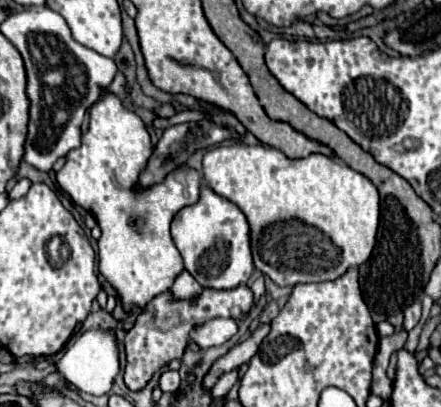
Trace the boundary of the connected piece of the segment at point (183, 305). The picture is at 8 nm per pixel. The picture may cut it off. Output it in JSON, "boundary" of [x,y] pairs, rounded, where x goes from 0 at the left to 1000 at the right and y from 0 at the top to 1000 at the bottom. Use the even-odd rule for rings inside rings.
{"boundary":[[[544,700],[535,710],[512,710],[512,715],[463,710],[463,720],[440,740],[390,740],[385,715],[349,730],[349,740],[340,740],[340,749],[313,774],[308,799],[286,818],[281,833],[286,877],[290,877],[281,936],[290,956],[299,961],[322,956],[363,902],[372,902],[390,882],[408,882],[422,848],[431,843],[426,818],[440,799],[485,779],[526,779],[540,789],[567,764],[571,744],[576,744],[576,725],[562,700]]]}

